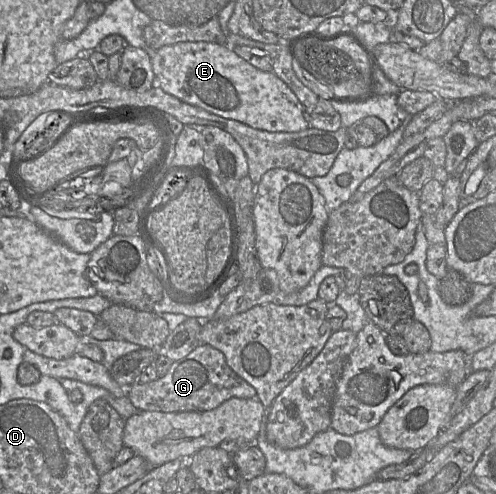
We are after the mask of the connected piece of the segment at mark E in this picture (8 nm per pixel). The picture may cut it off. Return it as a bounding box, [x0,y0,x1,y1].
[151,41,310,132]

